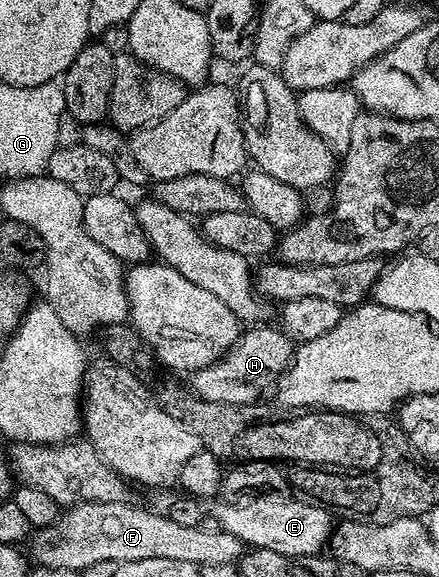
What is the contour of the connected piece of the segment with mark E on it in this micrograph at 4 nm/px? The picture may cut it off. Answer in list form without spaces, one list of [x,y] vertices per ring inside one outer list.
[[[259,496],[248,500],[221,500],[212,508],[220,529],[231,532],[246,547],[279,552],[289,559],[321,554],[330,545],[335,518],[321,505],[300,503],[292,496]]]

